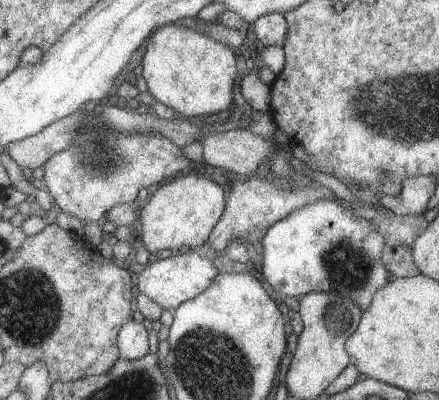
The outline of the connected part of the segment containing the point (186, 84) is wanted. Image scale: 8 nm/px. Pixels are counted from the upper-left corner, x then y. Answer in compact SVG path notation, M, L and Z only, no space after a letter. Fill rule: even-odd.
M173 23L159 27L159 30L150 34L146 43L145 52L143 52L141 59L142 77L153 100L168 106L180 118L190 121L199 121L202 116L218 114L229 109L233 78L235 78L237 70L235 70L233 54L229 52L227 45L205 36L199 30Z

